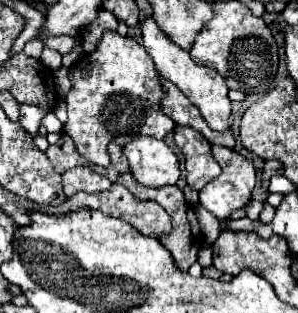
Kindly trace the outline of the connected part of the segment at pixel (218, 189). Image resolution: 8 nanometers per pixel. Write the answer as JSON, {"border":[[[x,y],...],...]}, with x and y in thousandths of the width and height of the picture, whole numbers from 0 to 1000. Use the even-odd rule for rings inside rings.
{"border":[[[715,466],[715,498],[748,550],[668,613],[668,645],[742,703],[842,639],[856,537],[822,498],[748,466]]]}

